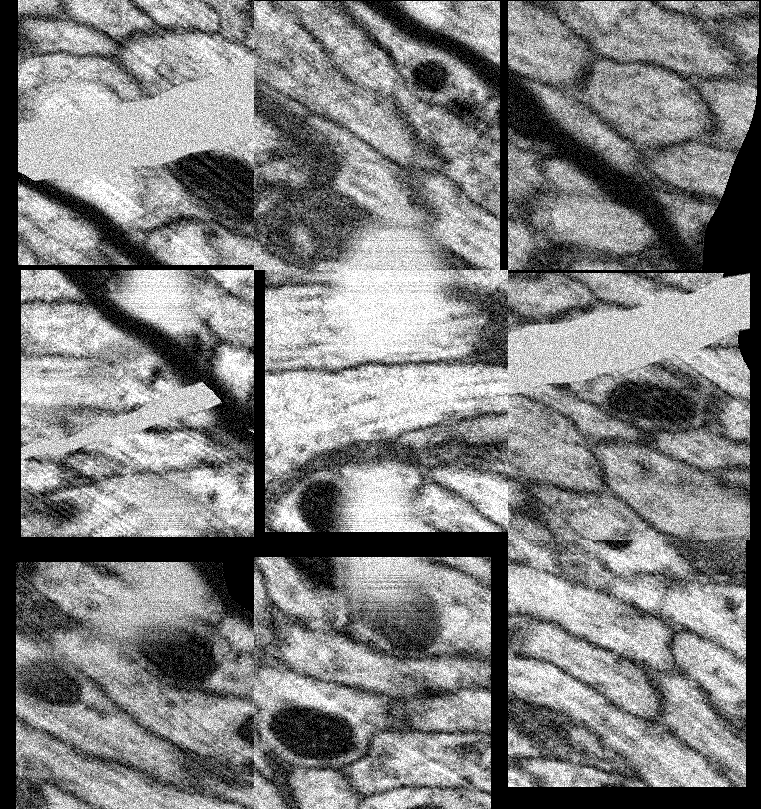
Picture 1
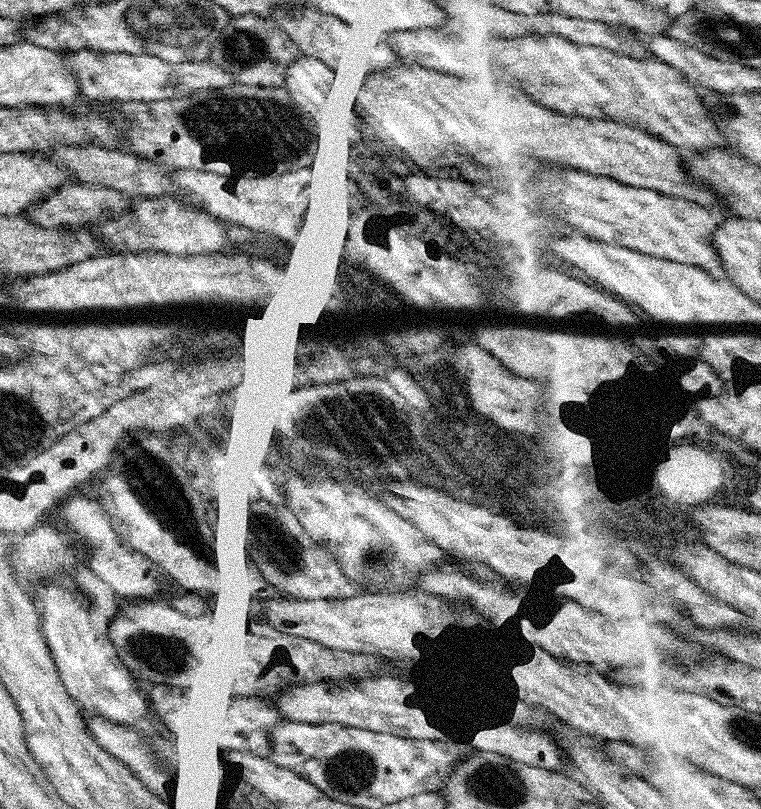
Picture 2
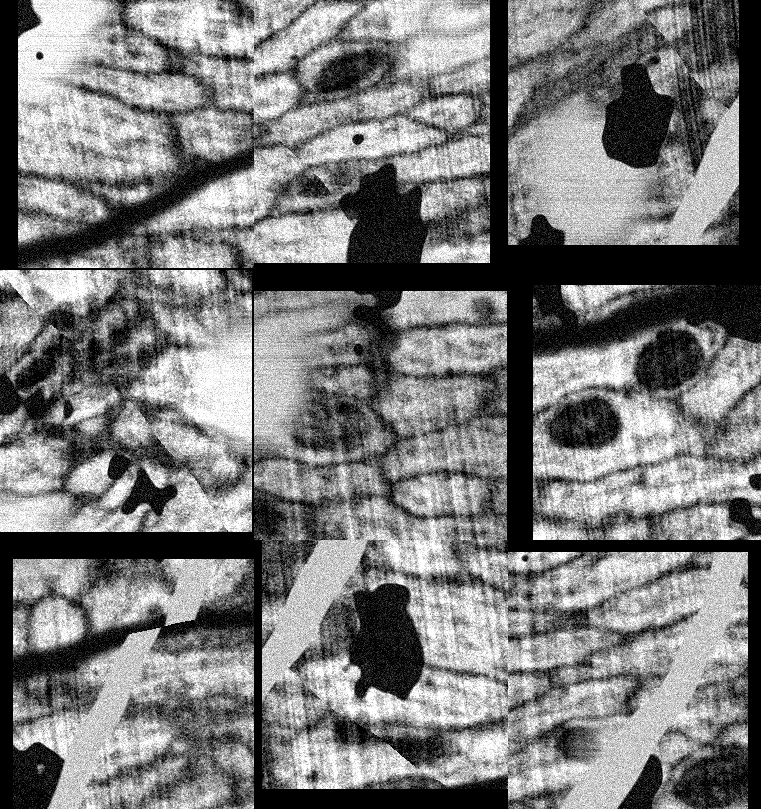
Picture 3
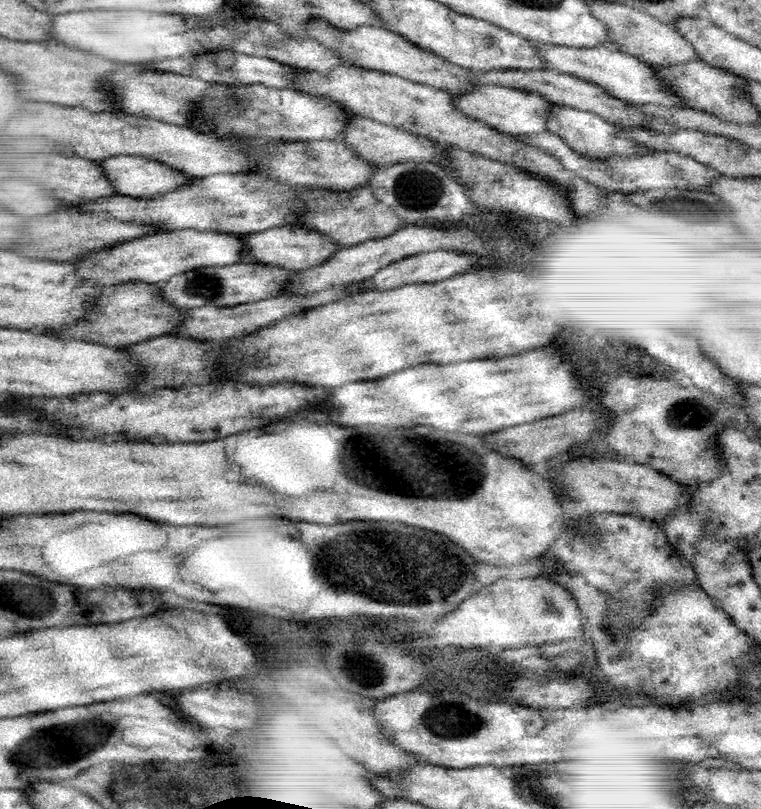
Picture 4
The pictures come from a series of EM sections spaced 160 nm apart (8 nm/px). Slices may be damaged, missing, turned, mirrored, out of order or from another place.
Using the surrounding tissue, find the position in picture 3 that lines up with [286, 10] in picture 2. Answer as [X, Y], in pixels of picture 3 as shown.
[718, 666]

